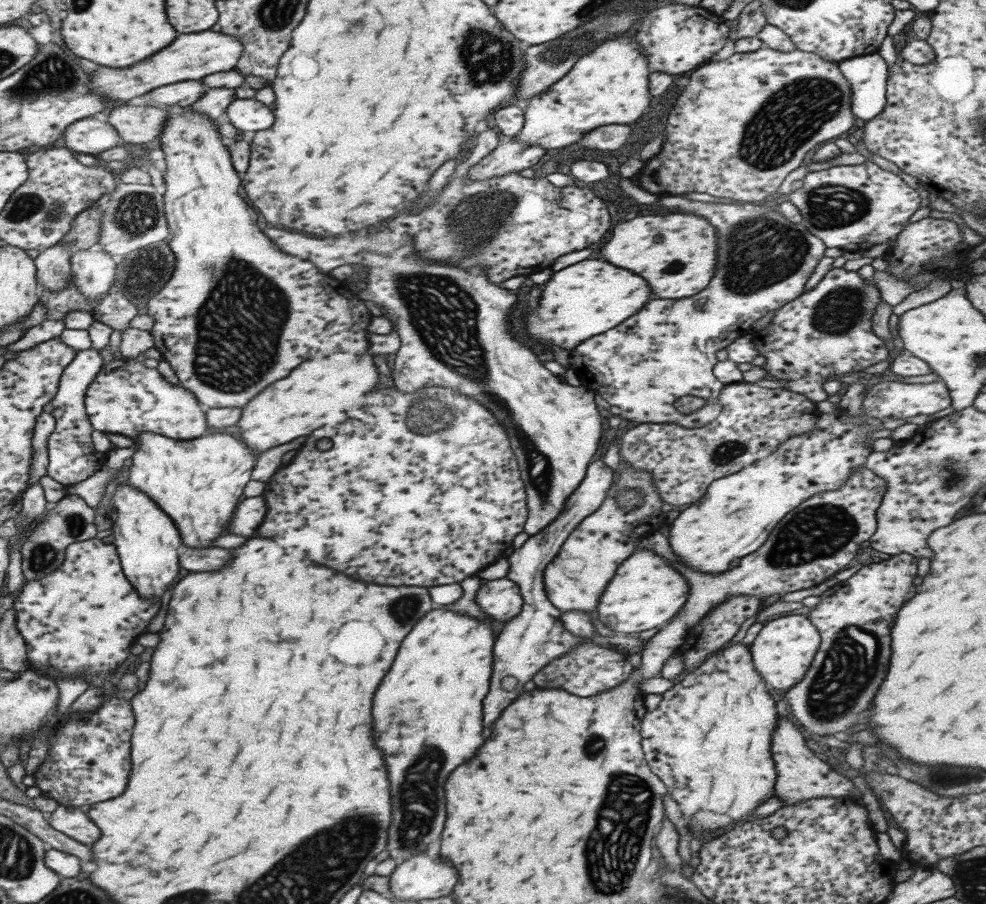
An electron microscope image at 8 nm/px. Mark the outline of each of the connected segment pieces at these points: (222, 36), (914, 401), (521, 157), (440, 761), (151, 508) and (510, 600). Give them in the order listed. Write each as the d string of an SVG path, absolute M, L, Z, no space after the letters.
M193 32L193 34L181 34L175 38L165 50L159 50L153 54L153 58L145 62L137 62L137 66L125 68L125 70L113 70L113 68L99 68L93 74L93 90L109 100L131 100L133 96L151 92L153 88L161 88L165 84L179 84L185 80L203 80L205 76L219 74L233 70L243 56L243 42L241 38L225 32Z
M879 382L873 388L865 392L863 398L863 410L871 418L913 418L913 416L927 416L931 418L933 414L941 412L943 408L951 406L949 390L941 382L931 382L931 384L903 384L903 382Z
M505 138L503 142L497 144L497 148L483 158L477 166L469 170L471 178L493 178L493 176L503 176L507 172L519 172L523 168L535 166L541 156L547 152L547 148L541 146L529 146L523 144L523 140L515 138Z
M443 608L431 610L403 638L389 672L383 676L381 684L377 686L377 690L373 694L373 700L371 700L373 734L371 734L371 738L373 738L375 748L379 748L383 752L383 762L385 762L385 768L387 768L387 776L391 780L389 790L391 790L391 796L393 796L391 798L391 824L389 824L389 830L387 830L387 848L385 850L389 852L389 858L393 858L397 864L409 862L409 858L419 856L421 852L425 852L429 848L431 842L439 840L439 832L441 832L443 820L445 820L445 798L441 796L441 786L445 784L449 772L455 770L459 764L465 764L467 760L471 760L475 756L477 748L481 748L481 744L483 744L483 736L481 736L481 732L483 732L483 726L481 726L481 700L487 694L487 682L489 682L489 672L491 672L491 646L493 646L493 636L491 636L491 628L489 628L487 622L479 622L479 620L473 620L473 618L467 618L467 616L459 616L459 614L453 614L453 612L443 610Z
M121 484L115 494L113 494L113 508L117 512L117 518L115 518L115 528L111 530L113 532L113 544L117 546L117 554L119 554L119 560L121 560L121 568L123 568L123 574L127 578L127 582L133 586L133 590L139 594L139 598L161 598L163 592L175 582L175 578L179 578L179 570L181 570L181 564L179 564L179 558L177 558L177 552L181 552L181 536L179 536L179 530L175 528L175 524L171 522L171 518L167 514L163 514L155 502L151 502L143 492L139 490L133 490L131 486L127 484Z
M507 578L489 580L487 584L479 586L473 602L491 620L497 620L497 622L505 624L511 618L515 618L523 608L523 600L521 600L521 594L519 594L517 588L519 586L515 586Z

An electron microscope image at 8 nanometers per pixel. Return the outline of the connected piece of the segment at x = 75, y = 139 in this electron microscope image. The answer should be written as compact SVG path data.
M85 118L65 130L63 146L75 154L97 156L121 144L117 130L105 118Z

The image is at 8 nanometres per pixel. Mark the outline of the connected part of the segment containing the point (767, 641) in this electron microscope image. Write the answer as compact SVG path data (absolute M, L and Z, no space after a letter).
M791 614L791 616L777 618L777 620L773 620L773 618L767 620L765 626L761 628L761 632L755 636L749 654L751 654L753 666L759 674L759 678L763 680L763 684L767 688L779 690L779 692L789 692L805 676L805 672L813 660L813 654L817 652L819 642L821 642L819 632L811 624L811 620L801 614Z

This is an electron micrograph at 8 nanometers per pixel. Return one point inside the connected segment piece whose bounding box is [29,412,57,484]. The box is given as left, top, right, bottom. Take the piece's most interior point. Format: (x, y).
(44, 424)

